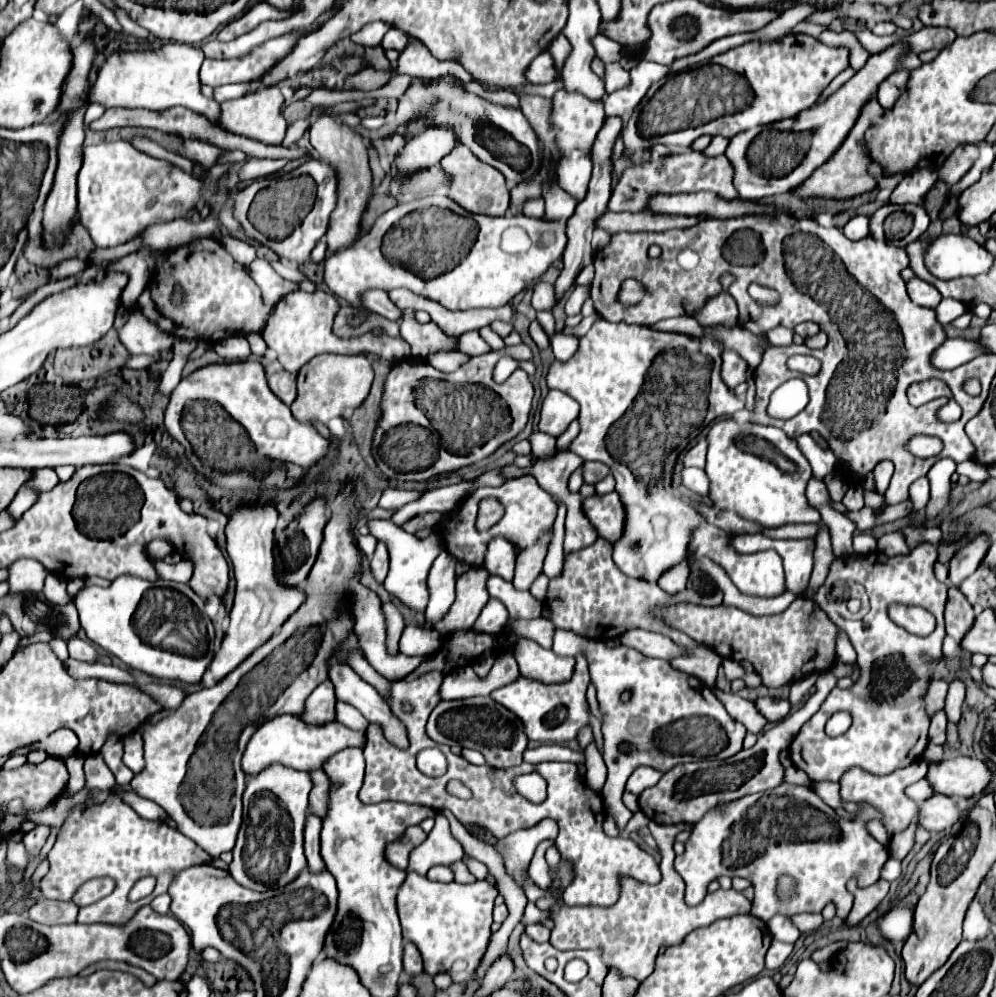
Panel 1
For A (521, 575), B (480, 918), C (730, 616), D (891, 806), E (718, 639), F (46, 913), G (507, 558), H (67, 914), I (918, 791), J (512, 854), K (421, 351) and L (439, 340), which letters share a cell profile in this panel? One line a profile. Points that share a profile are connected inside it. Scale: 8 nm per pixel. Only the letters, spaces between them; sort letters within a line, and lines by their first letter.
A
B
C E
D
F H
G
I
J
K L

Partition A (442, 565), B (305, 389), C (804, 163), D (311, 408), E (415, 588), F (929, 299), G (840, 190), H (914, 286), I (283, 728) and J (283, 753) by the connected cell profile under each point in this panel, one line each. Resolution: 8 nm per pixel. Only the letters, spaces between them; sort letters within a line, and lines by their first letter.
A
B D
C
E
F H
G
I J

